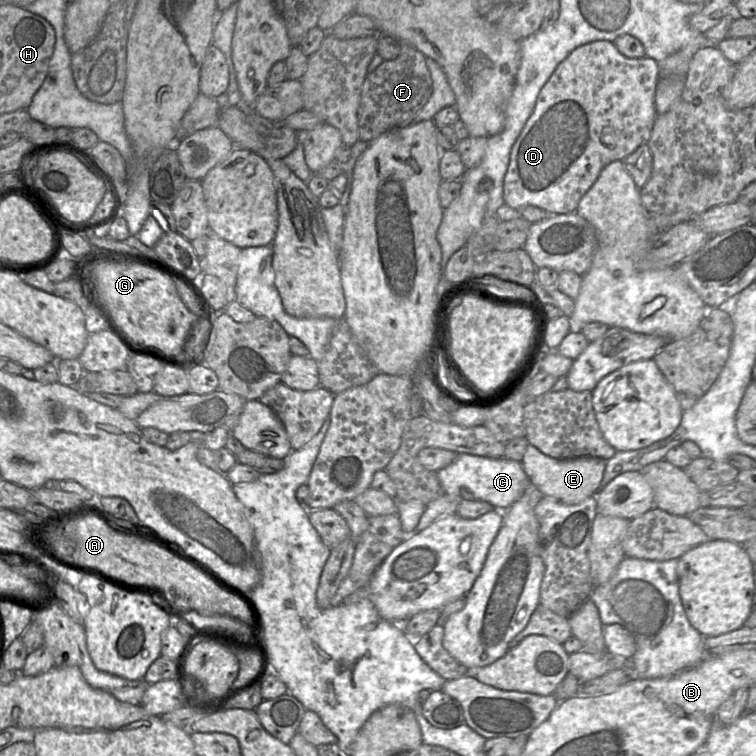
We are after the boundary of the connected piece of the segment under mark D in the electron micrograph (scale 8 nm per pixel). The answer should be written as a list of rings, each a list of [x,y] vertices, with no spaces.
[[[598,40],[574,49],[568,57],[557,66],[552,76],[540,91],[533,112],[511,149],[510,162],[504,177],[504,202],[515,210],[520,210],[526,205],[534,205],[544,209],[549,215],[575,212],[580,199],[595,183],[601,170],[605,166],[613,161],[623,160],[639,146],[648,142],[657,116],[654,97],[659,78],[658,62],[647,56],[643,58],[625,57],[617,50],[615,44],[611,41]]]

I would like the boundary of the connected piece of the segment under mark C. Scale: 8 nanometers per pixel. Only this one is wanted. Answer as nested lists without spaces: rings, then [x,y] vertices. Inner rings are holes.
[[[459,453],[451,464],[436,473],[444,493],[460,497],[461,490],[467,489],[472,492],[474,501],[489,502],[501,511],[507,510],[520,499],[530,484],[521,462],[504,457],[494,459]]]

